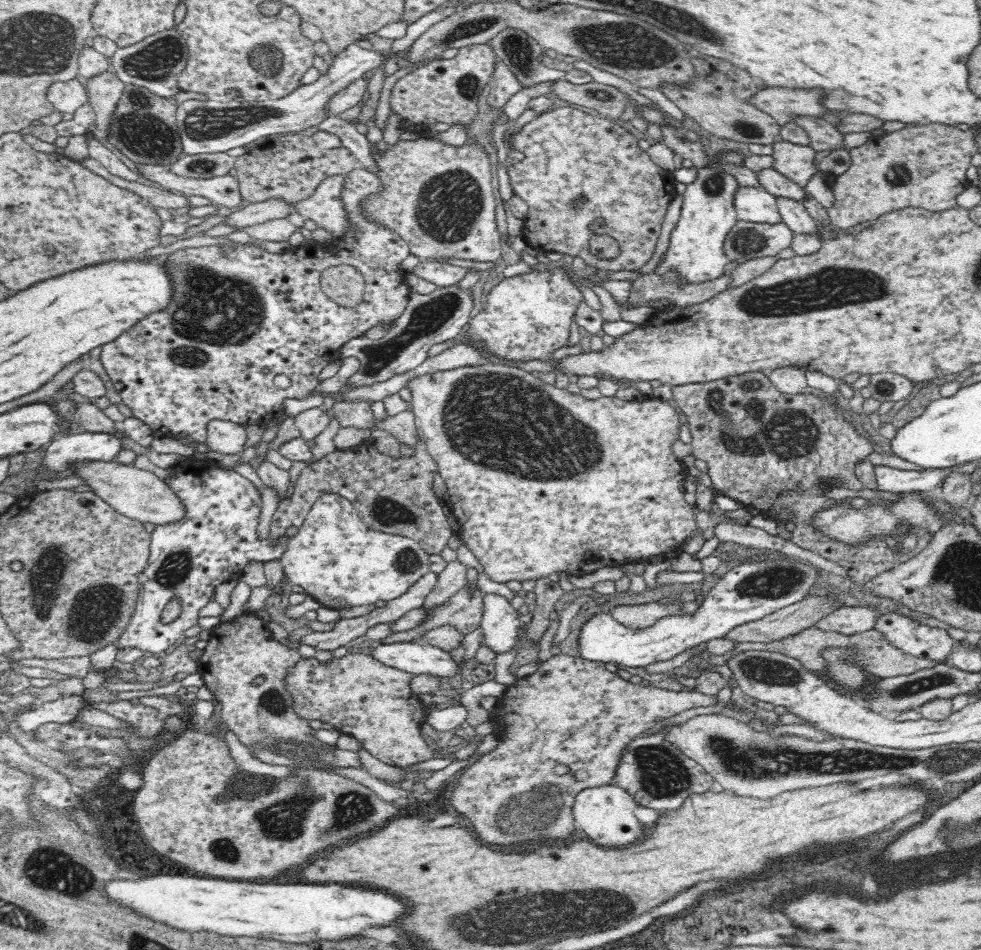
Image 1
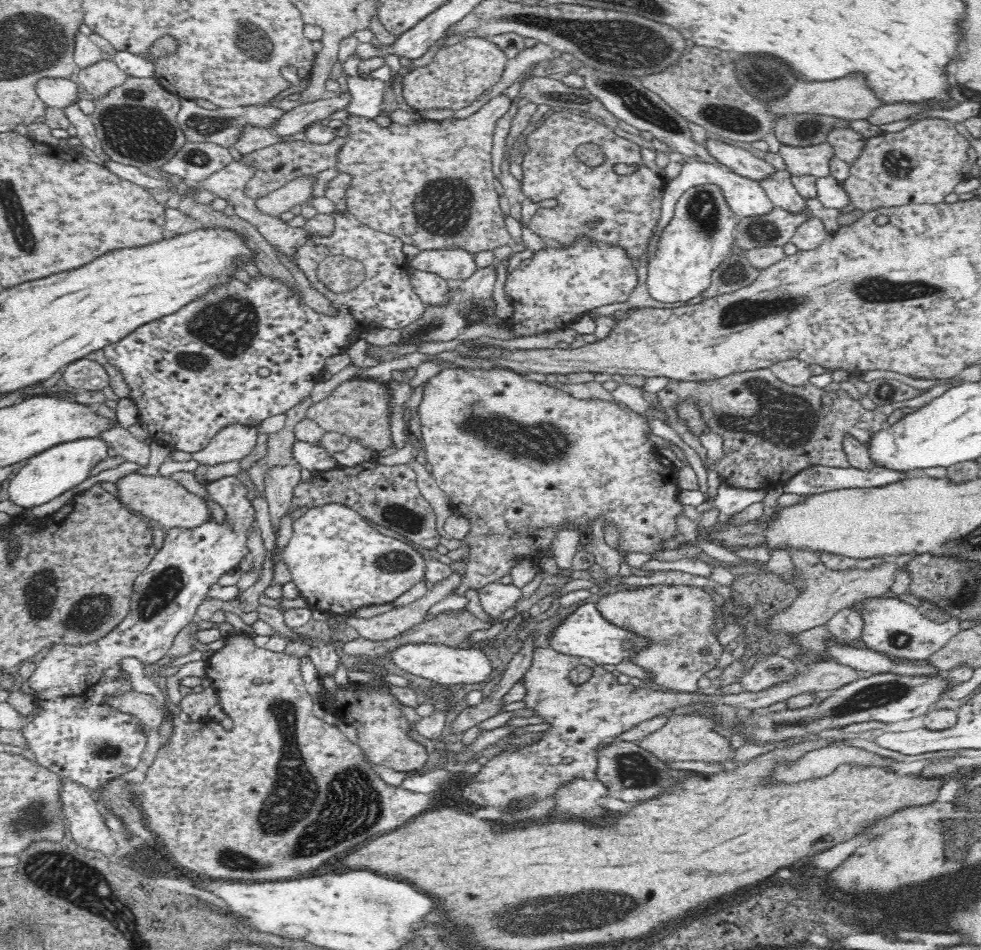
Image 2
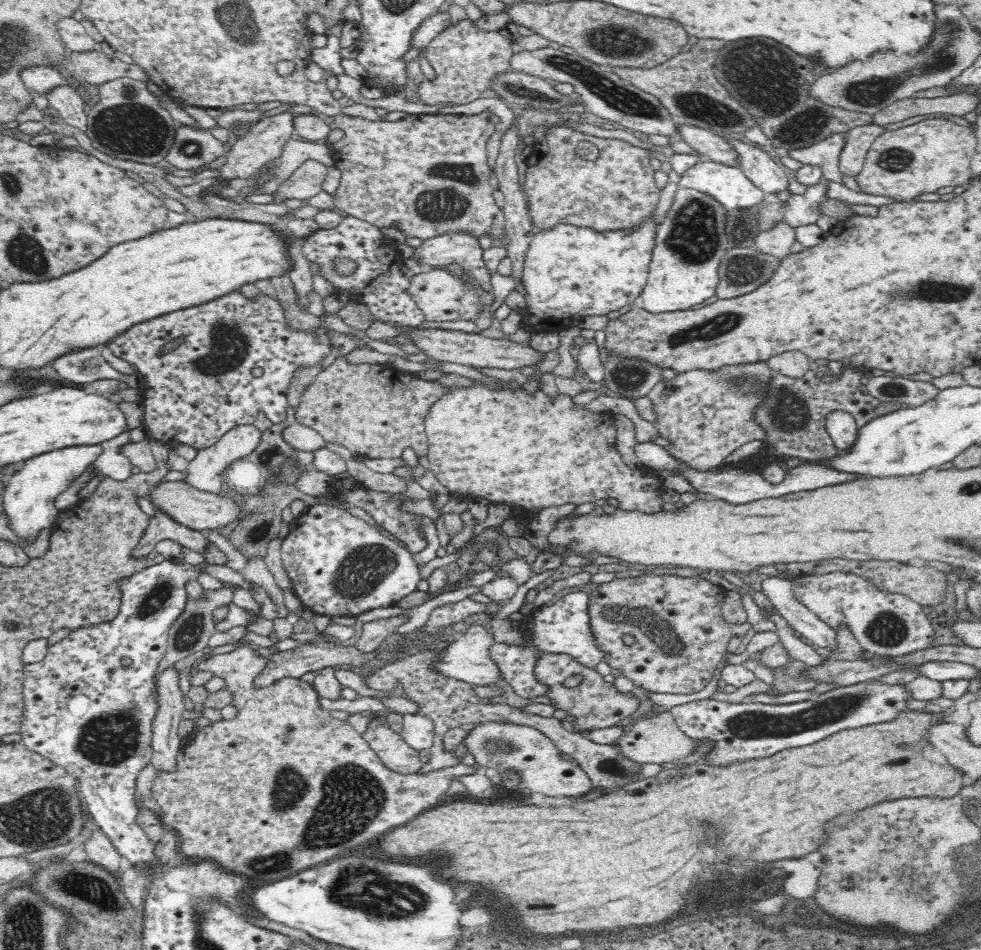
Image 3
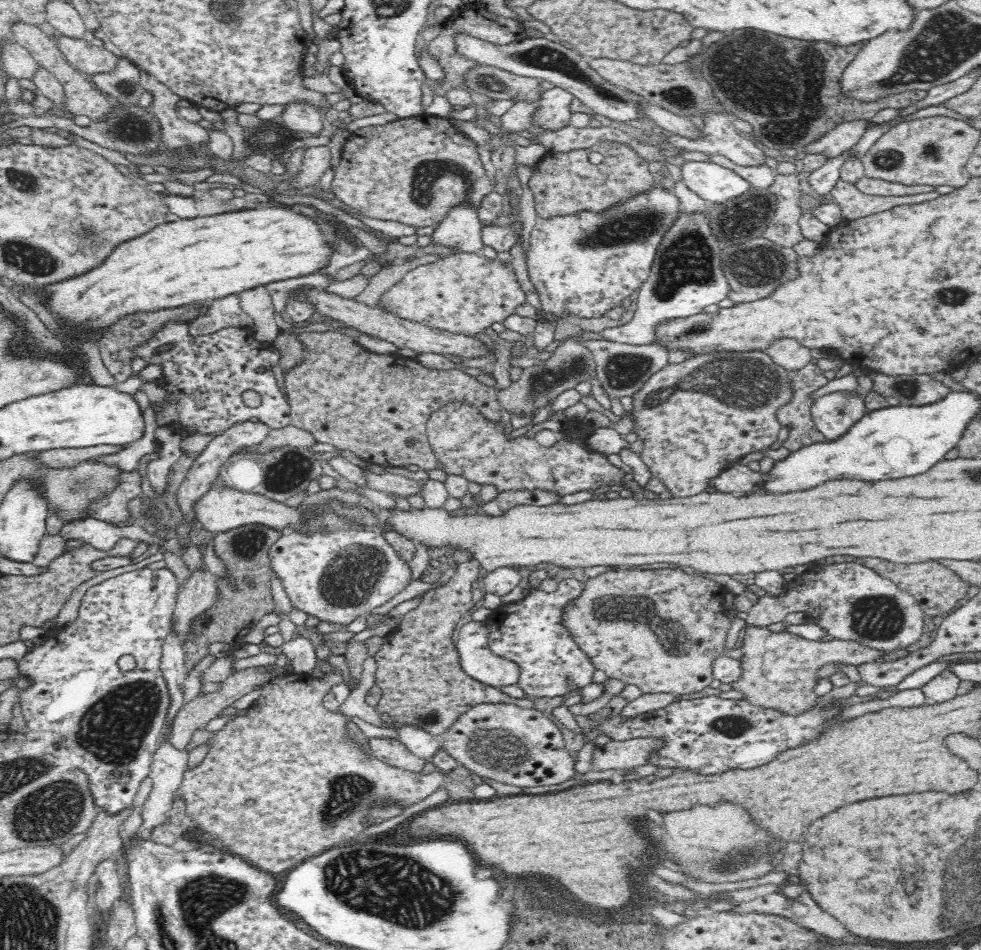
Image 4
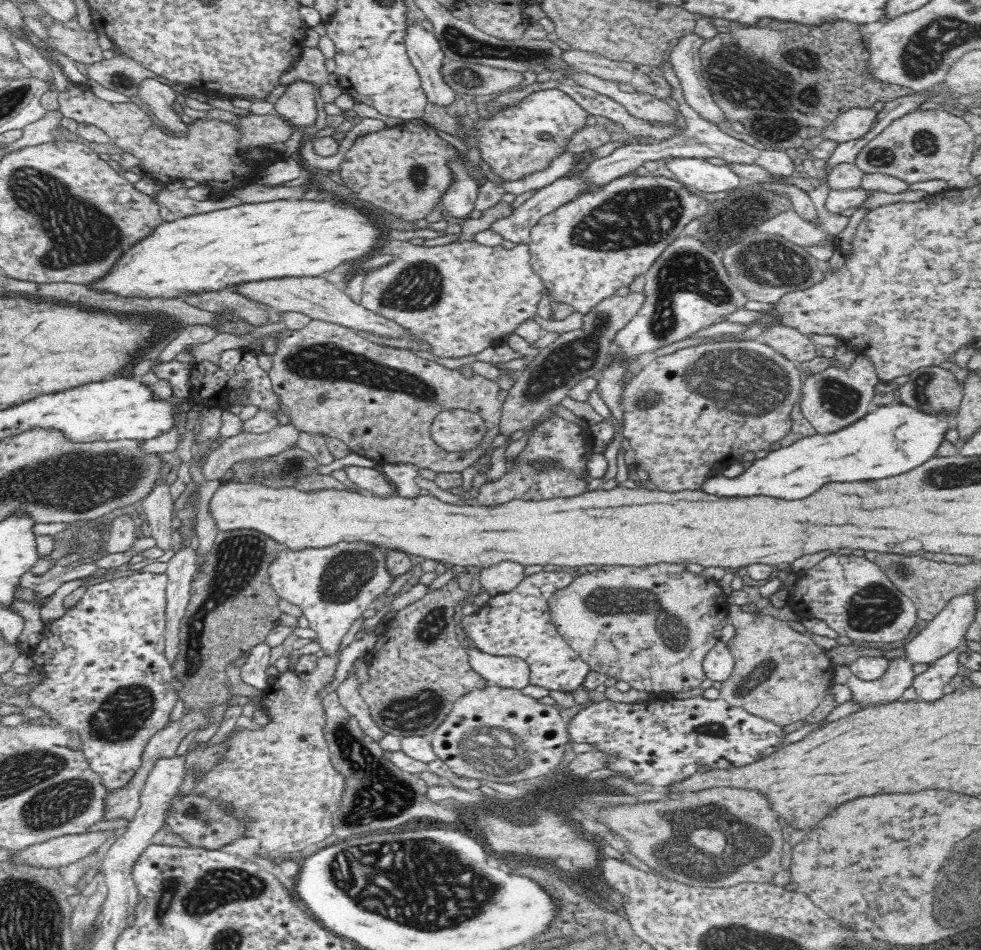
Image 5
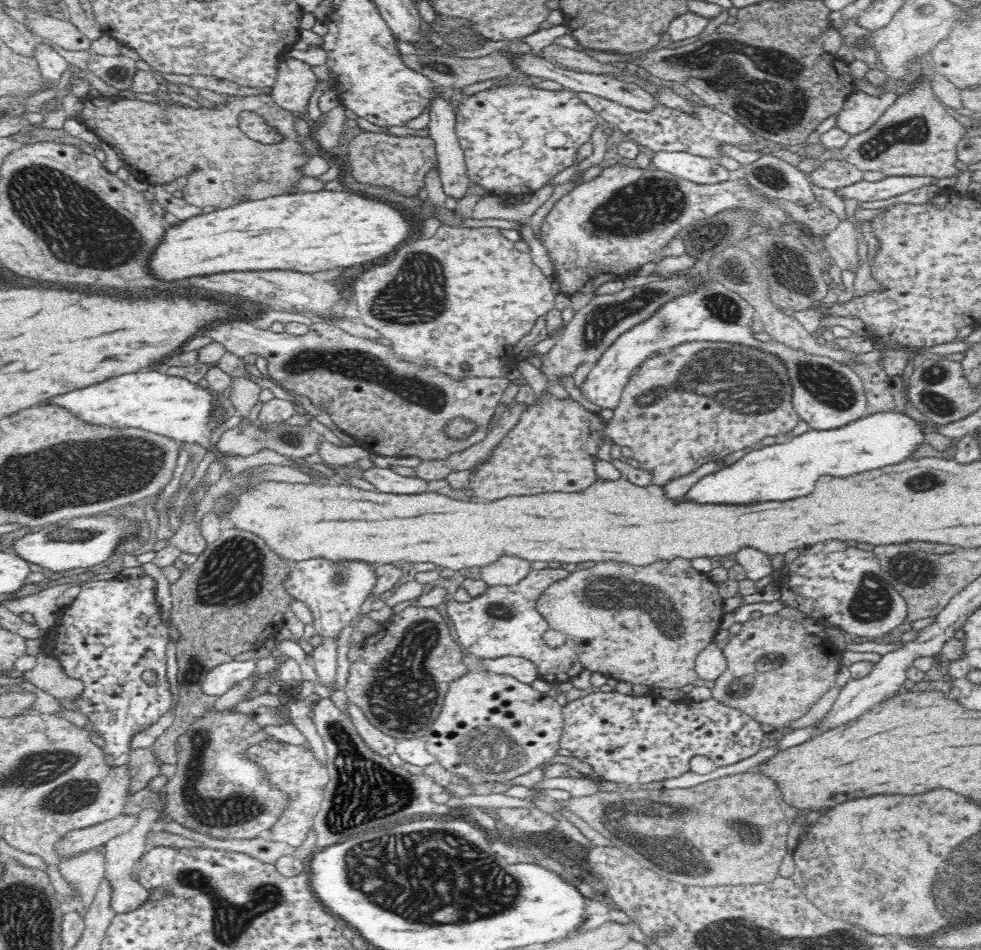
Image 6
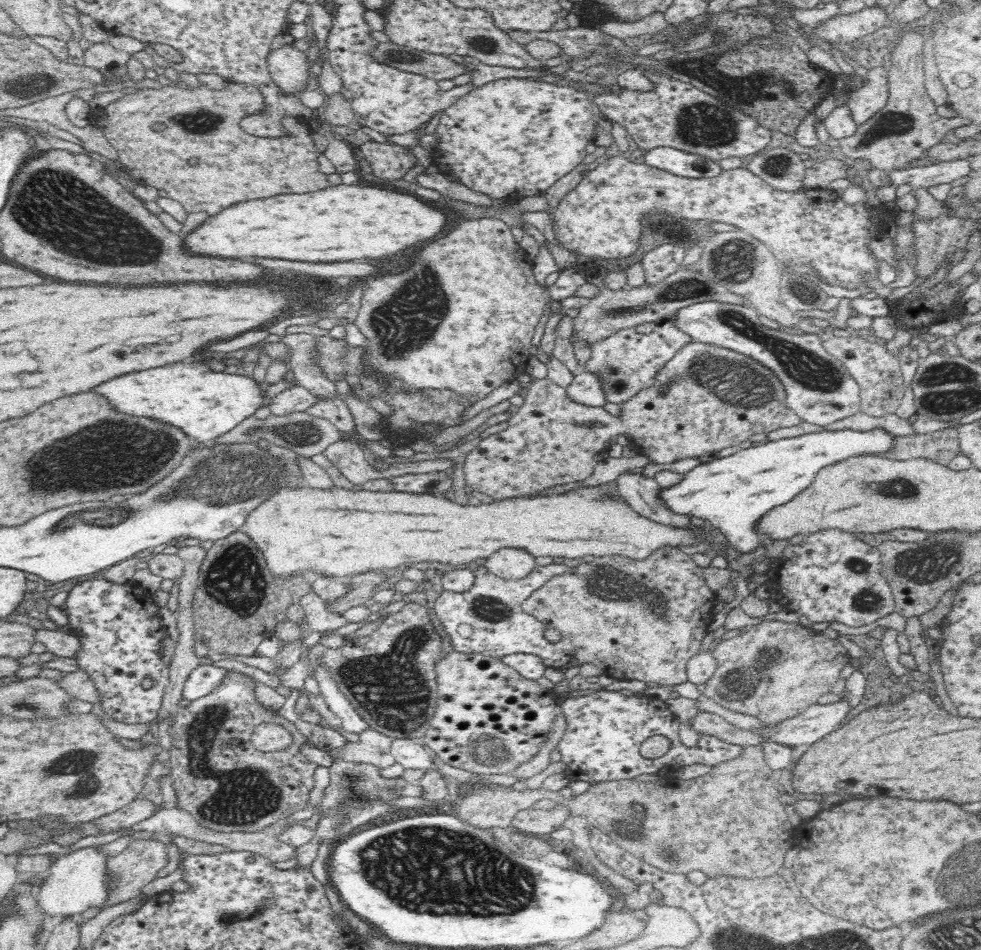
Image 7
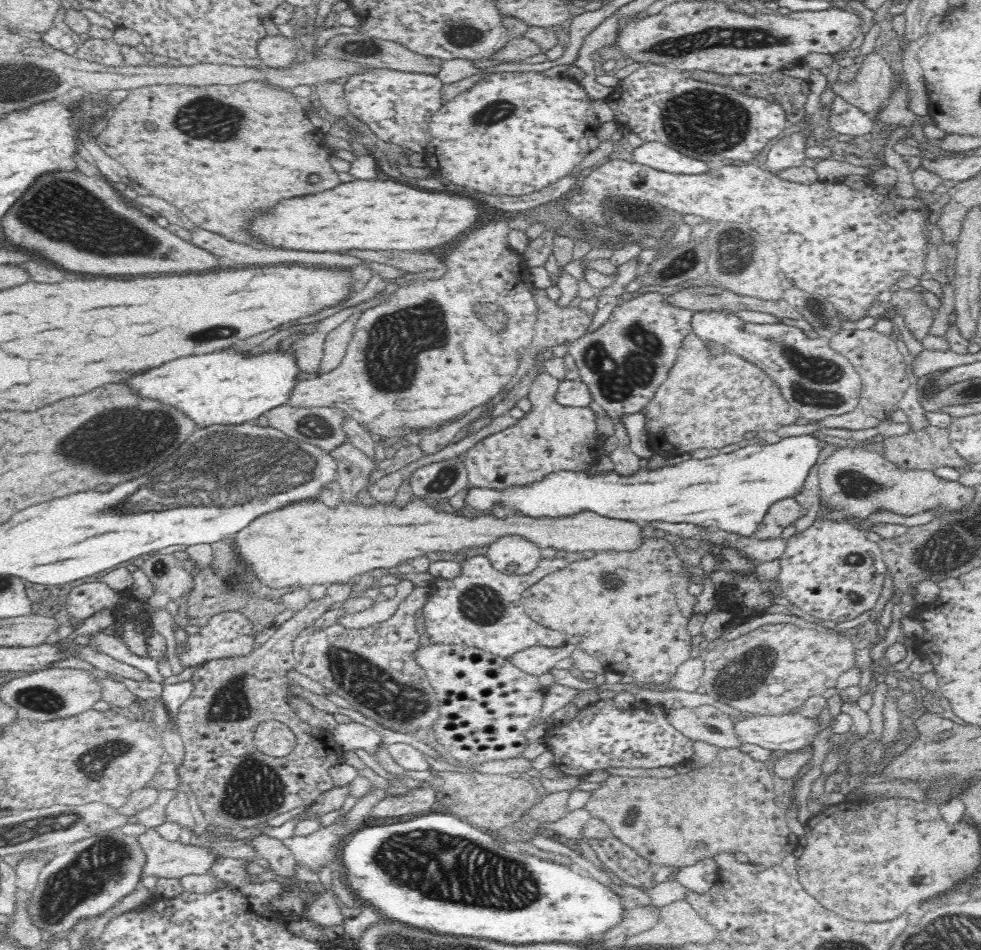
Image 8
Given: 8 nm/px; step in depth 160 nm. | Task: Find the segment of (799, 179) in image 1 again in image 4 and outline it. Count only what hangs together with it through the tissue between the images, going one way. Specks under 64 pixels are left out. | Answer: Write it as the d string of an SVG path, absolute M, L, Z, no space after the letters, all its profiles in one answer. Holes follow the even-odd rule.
M861 118L860 120L842 122L836 128L829 130L822 138L807 145L802 151L805 151L806 154L824 155L827 159L835 158L860 141L868 124L870 124L870 120L862 120ZM840 179L831 194L834 203L838 203L842 207L843 220L865 218L873 213L891 210L896 206L921 204L939 198L939 194L934 191L911 196L869 196L859 191L855 185Z

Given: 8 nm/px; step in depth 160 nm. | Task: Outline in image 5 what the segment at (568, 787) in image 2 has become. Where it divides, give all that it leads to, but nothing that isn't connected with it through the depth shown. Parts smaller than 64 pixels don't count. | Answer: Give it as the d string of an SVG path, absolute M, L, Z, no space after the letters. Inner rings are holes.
M488 682L484 687L469 691L454 701L452 710L446 714L447 717L442 724L429 735L430 744L437 759L444 761L451 770L450 785L459 788L459 792L463 794L471 790L475 795L479 787L489 782L502 784L515 782L520 785L529 778L552 774L552 770L556 770L556 766L560 764L564 756L564 748L568 744L567 726L560 711L560 708L526 696L520 689L496 687Z

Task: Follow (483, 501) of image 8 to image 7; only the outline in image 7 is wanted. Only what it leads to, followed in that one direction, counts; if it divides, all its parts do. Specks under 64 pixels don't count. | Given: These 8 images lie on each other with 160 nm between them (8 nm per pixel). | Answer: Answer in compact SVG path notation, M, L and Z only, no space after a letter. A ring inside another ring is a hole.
M854 430L821 431L782 440L769 441L764 445L753 444L744 450L736 451L736 454L716 456L708 462L703 462L684 473L682 482L660 490L660 498L674 514L686 514L696 516L702 520L708 520L714 528L718 528L736 550L742 553L754 550L763 540L758 531L758 522L768 510L774 506L786 504L794 496L798 496L804 488L808 488L824 466L830 466L838 460L860 456L860 454L882 455L886 450L892 448L892 435L884 430L872 430L872 432L860 432Z

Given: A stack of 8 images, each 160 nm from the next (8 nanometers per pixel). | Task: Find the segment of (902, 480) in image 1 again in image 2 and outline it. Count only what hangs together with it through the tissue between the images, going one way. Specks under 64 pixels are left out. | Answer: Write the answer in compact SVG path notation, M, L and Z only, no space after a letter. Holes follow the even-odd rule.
M816 464L800 470L783 484L783 492L812 495L843 488L870 488L904 480L916 472L900 472L884 467L862 470L856 467L840 468Z

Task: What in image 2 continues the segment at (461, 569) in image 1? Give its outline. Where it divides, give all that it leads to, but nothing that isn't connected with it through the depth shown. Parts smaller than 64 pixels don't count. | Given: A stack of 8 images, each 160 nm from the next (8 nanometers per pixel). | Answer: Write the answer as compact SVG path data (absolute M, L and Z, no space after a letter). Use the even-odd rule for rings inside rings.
M453 572L442 582L437 582L422 598L409 605L396 607L372 618L358 618L349 615L344 619L344 623L354 628L360 634L360 637L367 640L373 642L389 640L425 622L426 612L434 604L438 604L442 598L450 596L460 580L462 580L462 576Z

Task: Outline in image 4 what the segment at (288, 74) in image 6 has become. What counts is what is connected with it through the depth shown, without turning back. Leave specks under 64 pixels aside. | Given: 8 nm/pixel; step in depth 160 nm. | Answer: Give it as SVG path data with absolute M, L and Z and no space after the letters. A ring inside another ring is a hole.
M294 100L284 105L284 110L277 118L277 122L296 132L309 132L317 135L322 130L322 114L316 106L303 100Z

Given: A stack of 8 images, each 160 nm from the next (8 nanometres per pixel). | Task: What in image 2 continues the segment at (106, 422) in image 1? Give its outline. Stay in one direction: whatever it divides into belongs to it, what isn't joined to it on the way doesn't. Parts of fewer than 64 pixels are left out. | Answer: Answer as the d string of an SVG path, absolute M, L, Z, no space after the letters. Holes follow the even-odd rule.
M116 426L110 428L108 432L104 432L100 436L109 446L113 446L115 450L121 453L121 457L128 462L135 462L139 466L147 466L150 458L150 441L140 441L136 439L130 432Z

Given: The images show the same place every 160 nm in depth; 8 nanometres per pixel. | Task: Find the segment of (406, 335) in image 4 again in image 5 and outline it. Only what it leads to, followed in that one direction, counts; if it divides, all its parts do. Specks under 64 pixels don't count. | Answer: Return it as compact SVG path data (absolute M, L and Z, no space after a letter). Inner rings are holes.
M285 277L262 281L242 282L234 286L236 292L249 300L256 301L266 307L272 307L280 313L302 313L311 320L326 321L345 326L346 328L366 330L384 338L404 338L406 329L397 325L352 301L342 290L341 285L332 284L321 277Z

